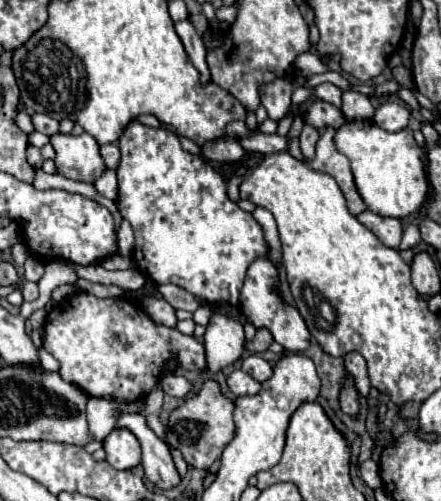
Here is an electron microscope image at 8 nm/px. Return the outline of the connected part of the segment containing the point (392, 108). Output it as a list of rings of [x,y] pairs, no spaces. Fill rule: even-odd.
[[[383,102],[375,110],[373,120],[387,132],[399,132],[409,124],[409,110],[399,102]]]

